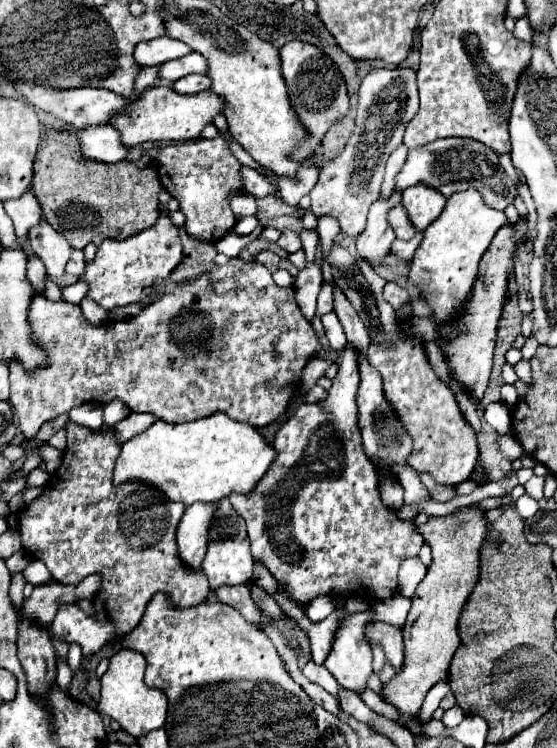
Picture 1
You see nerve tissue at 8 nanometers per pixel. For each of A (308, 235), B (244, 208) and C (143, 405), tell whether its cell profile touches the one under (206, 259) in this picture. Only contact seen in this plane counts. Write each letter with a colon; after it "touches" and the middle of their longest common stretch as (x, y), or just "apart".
A: apart
B: apart
C: touches (203, 273)

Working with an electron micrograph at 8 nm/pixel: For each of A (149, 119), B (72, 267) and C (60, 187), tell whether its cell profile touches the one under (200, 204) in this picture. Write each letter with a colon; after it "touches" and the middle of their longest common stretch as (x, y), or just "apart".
A: touches (189, 140)
B: apart
C: touches (158, 178)

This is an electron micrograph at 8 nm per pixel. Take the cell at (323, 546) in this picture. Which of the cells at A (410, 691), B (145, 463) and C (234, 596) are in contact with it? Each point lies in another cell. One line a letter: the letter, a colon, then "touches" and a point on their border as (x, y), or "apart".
A: touches (420, 534)
B: touches (262, 476)
C: apart

